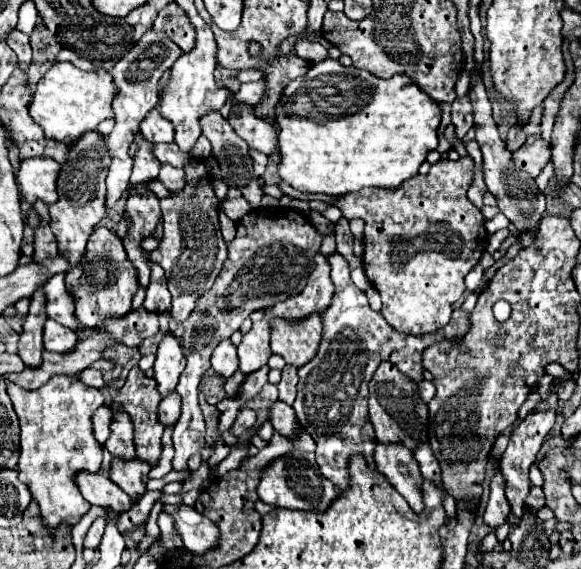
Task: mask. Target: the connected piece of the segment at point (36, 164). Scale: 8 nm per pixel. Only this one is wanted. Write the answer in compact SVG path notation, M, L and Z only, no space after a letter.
M32 157L24 159L18 169L18 185L22 189L22 197L32 205L38 199L44 203L56 203L56 181L58 169L62 165L48 157Z

